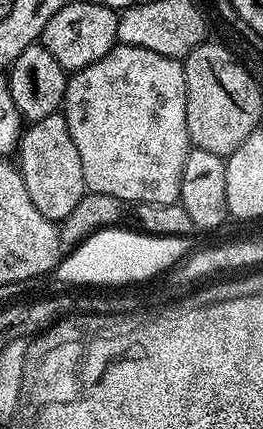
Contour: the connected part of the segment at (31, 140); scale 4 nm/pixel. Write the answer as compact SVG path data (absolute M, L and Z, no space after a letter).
M57 112L31 123L20 135L19 154L20 178L26 184L26 192L30 194L34 208L38 208L42 216L59 224L74 210L74 204L78 204L78 200L82 200L86 193L78 150L70 140L63 113Z

